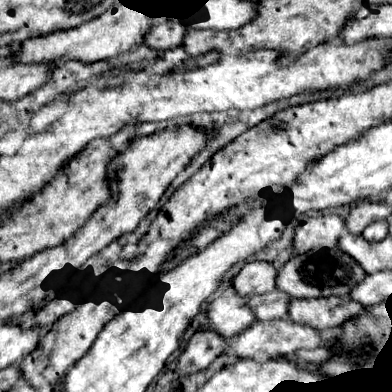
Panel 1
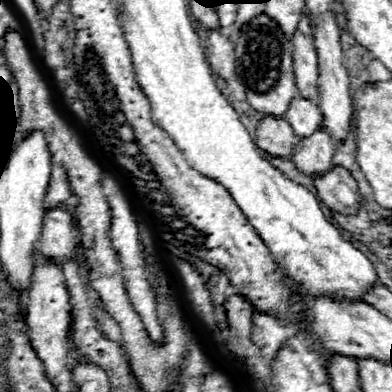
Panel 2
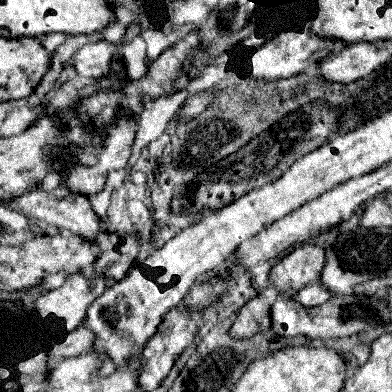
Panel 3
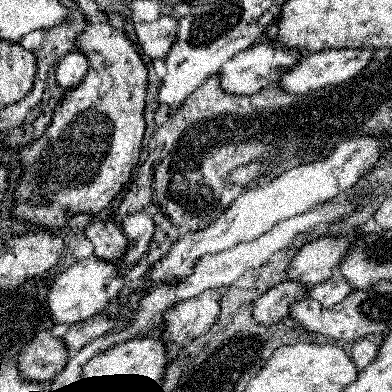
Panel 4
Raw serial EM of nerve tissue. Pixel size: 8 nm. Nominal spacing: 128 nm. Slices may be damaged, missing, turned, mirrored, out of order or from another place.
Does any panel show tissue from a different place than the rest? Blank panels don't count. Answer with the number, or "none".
none

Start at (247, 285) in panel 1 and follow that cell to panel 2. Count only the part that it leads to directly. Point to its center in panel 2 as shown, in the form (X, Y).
(274, 134)

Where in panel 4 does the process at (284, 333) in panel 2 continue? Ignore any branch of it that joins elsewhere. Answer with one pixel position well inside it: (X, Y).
(139, 228)

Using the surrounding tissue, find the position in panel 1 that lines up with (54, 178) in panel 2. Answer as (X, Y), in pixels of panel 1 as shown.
(188, 39)

